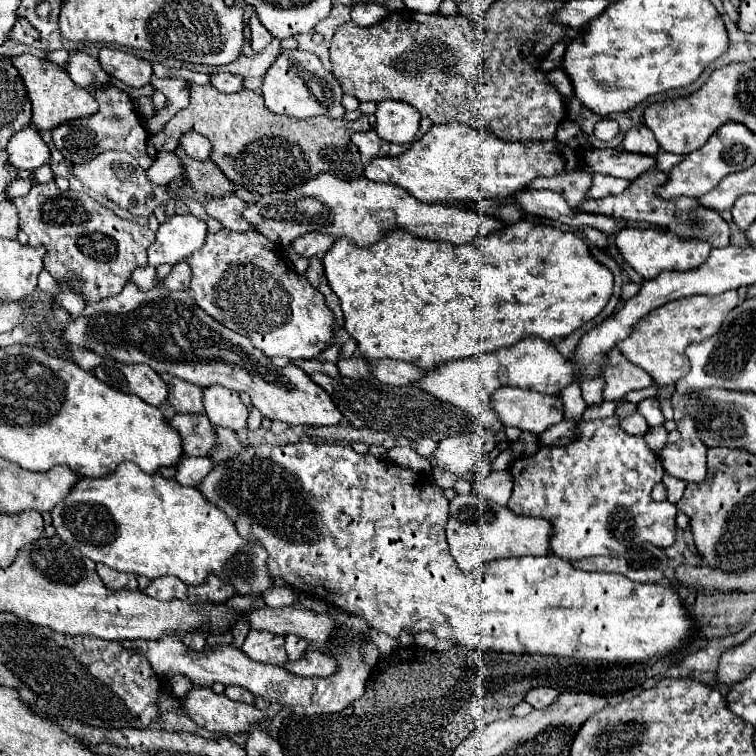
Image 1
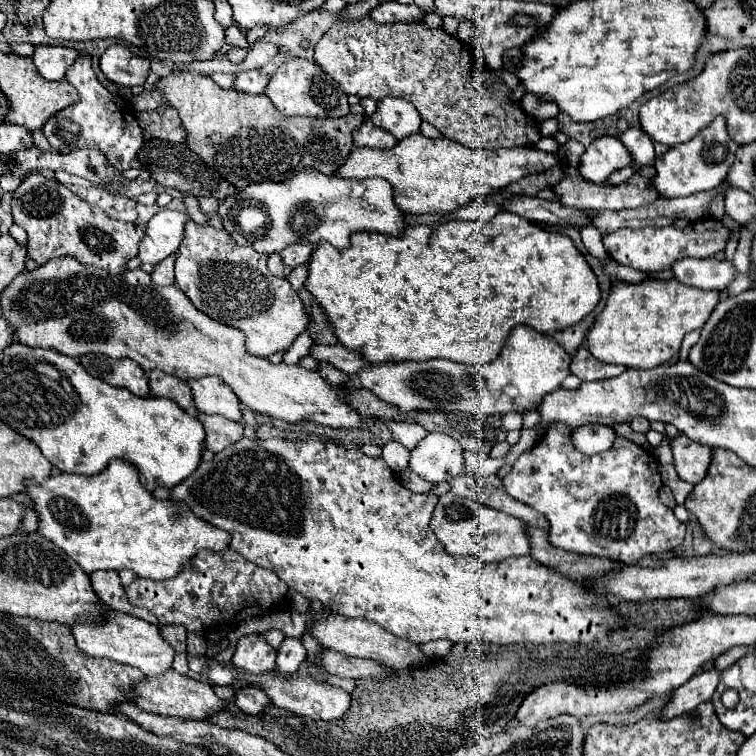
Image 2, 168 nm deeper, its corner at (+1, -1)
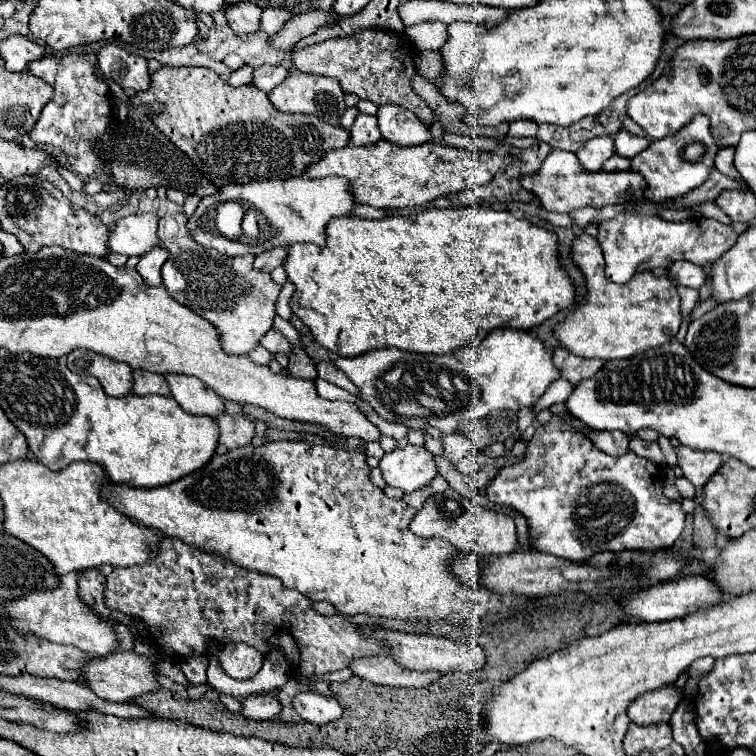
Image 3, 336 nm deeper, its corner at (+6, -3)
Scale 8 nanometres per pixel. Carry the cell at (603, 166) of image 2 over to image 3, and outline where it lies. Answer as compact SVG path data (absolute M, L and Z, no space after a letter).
M610 136L592 138L586 144L582 144L582 148L578 148L578 152L576 152L582 166L590 172L600 170L602 162L608 160L612 154L614 154L614 140Z

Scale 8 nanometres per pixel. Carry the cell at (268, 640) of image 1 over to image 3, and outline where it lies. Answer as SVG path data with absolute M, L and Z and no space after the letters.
M226 644L220 652L218 652L218 664L220 668L236 680L246 680L250 676L254 676L254 672L258 672L258 668L262 668L264 656L250 644Z

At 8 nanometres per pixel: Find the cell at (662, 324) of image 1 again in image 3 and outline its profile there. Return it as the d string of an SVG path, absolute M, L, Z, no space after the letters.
M580 234L572 240L570 258L584 274L586 298L554 328L554 336L558 336L562 348L582 358L612 360L634 356L646 348L656 348L676 336L680 328L680 296L676 284L666 276L638 272L626 284L606 280L600 244L590 234Z

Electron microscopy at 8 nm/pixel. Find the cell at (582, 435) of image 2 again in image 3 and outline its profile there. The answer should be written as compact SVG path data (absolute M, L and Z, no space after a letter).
M592 432L588 438L594 442L596 448L602 448L606 454L620 456L628 450L628 436L622 432Z

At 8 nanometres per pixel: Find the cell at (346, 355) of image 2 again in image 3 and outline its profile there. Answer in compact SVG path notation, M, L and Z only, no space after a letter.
M272 330L272 332L266 332L262 338L260 338L260 346L264 346L270 354L288 354L290 352L290 342L280 334L280 332L276 332L276 330Z

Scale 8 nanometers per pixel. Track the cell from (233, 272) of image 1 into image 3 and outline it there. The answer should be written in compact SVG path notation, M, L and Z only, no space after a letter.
M186 214L160 218L158 238L170 252L162 266L162 284L168 294L218 330L220 344L226 354L248 354L256 348L262 334L272 330L272 320L276 316L274 302L280 294L280 286L272 282L270 274L258 272L252 266L254 254L228 258L220 252L194 244L186 230Z

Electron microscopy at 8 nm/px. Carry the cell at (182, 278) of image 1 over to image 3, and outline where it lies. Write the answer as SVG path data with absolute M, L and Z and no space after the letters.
M152 248L144 256L140 256L140 262L138 262L136 270L140 272L144 284L148 284L148 286L160 286L162 284L160 270L162 270L162 264L166 260L168 260L166 248Z

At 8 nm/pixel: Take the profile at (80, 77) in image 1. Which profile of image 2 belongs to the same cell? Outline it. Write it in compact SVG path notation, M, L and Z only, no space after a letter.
M35 46L33 62L43 78L63 80L67 74L67 68L71 68L77 56L79 56L79 50L71 50L65 46Z

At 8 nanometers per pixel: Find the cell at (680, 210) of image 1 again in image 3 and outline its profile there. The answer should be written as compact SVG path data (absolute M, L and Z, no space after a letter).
M552 150L548 158L542 162L538 172L530 176L522 176L522 188L532 192L540 204L550 212L574 212L578 208L604 208L610 204L624 204L630 198L642 198L642 192L646 188L642 176L638 172L626 170L626 172L588 172L572 152Z

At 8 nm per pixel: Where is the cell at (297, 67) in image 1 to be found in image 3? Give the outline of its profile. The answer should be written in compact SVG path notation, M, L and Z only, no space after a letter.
M294 70L286 82L282 82L278 88L274 88L270 94L270 102L280 110L280 112L304 112L304 114L314 114L320 120L326 120L330 124L338 124L342 118L346 104L344 104L344 92L340 84L334 78L328 76L314 76L314 74L302 74Z

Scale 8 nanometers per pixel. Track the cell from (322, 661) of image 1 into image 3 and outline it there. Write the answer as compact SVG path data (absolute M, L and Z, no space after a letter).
M368 656L368 658L358 658L352 660L350 664L352 672L364 680L376 682L376 684L386 684L386 686L428 686L434 680L442 676L442 672L418 672L418 670L408 670L402 668L398 662L394 662L392 656Z

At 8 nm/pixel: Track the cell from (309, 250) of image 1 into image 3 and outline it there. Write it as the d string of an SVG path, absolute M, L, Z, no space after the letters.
M272 248L264 250L254 258L254 268L262 272L272 272L274 268L282 266L282 260L286 260L286 248Z

